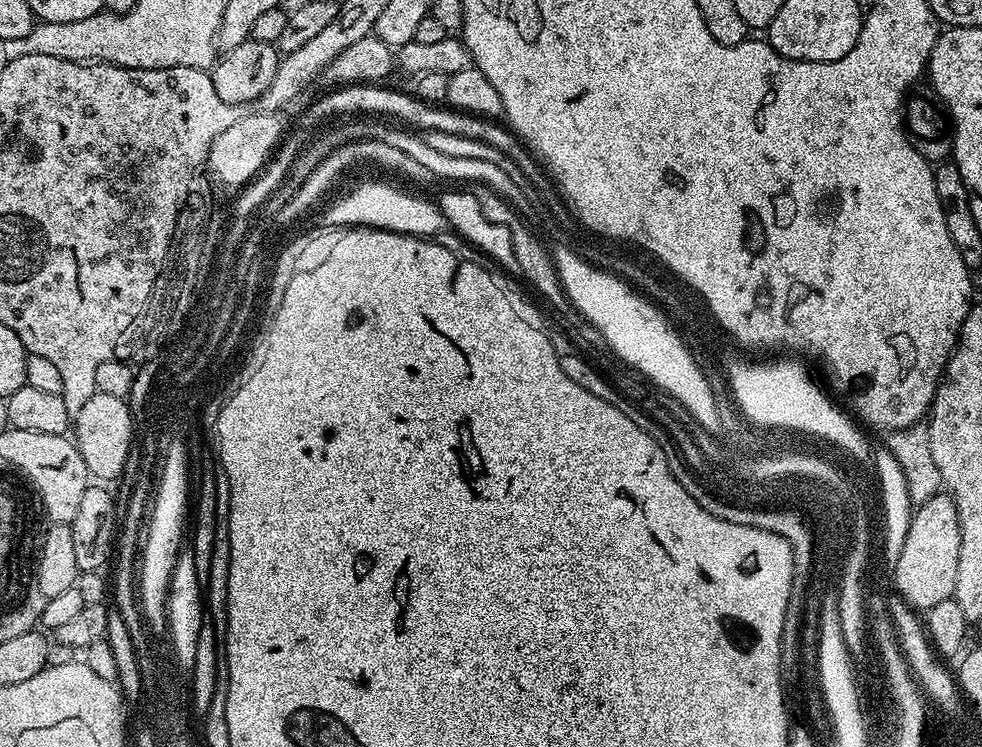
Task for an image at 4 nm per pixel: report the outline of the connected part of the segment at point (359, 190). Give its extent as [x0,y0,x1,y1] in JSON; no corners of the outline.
[325,184,446,238]

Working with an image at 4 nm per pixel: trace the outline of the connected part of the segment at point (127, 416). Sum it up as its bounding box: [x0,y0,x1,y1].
[74,391,133,482]

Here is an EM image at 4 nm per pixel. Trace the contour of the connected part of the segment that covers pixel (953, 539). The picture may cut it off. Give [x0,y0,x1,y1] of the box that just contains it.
[894,495,962,610]

